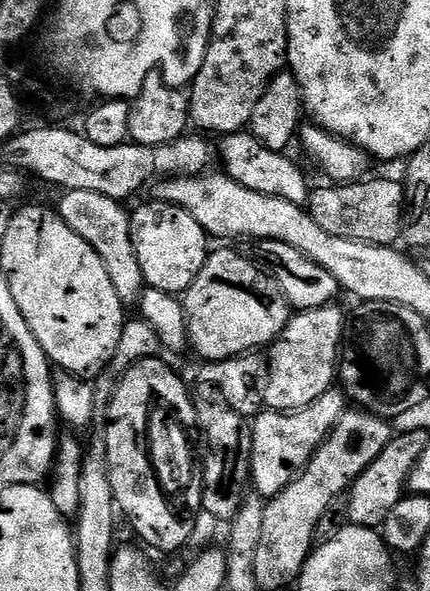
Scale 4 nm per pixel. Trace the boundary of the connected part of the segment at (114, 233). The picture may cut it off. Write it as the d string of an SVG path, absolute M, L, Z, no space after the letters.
M70 190L61 195L58 215L102 258L102 266L106 266L106 274L110 274L110 282L114 282L114 290L125 306L132 306L139 301L145 290L142 266L138 266L138 254L134 254L132 241L132 221L130 212L121 201L106 198L106 194L94 194L91 190Z

